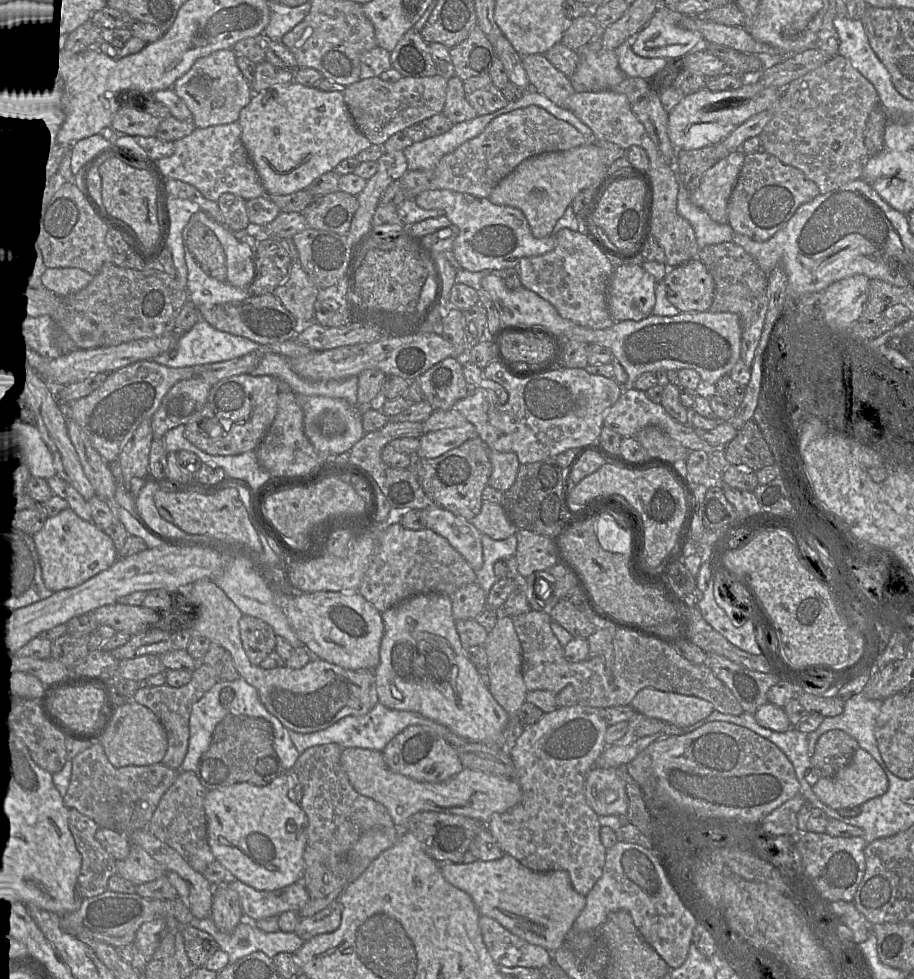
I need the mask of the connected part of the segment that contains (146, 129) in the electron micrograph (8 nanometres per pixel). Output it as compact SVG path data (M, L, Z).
M132 101L127 106L121 105L114 114L111 127L130 136L152 137L156 136L161 119L152 116L141 108L142 102Z

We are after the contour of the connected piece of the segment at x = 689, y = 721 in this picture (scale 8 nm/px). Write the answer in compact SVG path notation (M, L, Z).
M654 688L638 691L630 705L636 712L678 727L693 725L714 711L713 704L707 700Z

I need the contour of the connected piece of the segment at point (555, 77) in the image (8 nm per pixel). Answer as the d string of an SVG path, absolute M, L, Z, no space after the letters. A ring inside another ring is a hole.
M527 54L521 60L529 88L567 109L567 99L575 92L569 77L553 66L545 54Z

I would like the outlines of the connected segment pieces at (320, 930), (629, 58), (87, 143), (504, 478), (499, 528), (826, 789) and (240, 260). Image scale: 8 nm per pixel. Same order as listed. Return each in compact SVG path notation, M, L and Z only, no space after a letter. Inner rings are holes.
M338 897L316 914L301 918L294 932L304 941L319 934L334 932L340 926L341 915L342 905Z
M632 39L626 40L614 51L618 57L620 69L627 77L640 77L650 81L668 62L668 59L663 57L647 58L637 55L632 50Z
M100 134L78 141L72 148L67 150L69 174L75 181L78 172L83 169L99 154L108 151L111 144Z
M489 449L492 473L489 486L501 492L507 491L515 482L520 463L513 452L498 452Z
M484 500L480 512L470 522L481 534L486 534L493 540L507 539L518 530L500 504Z
M859 747L846 766L831 777L820 778L812 789L824 804L838 810L862 805L872 798L885 794L888 790L888 778L878 762L866 750Z
M198 211L190 217L184 231L185 240L195 223L208 226L221 242L226 254L226 282L237 288L249 288L255 277L255 265L248 245L241 242L239 235L226 225L215 222L203 211Z

